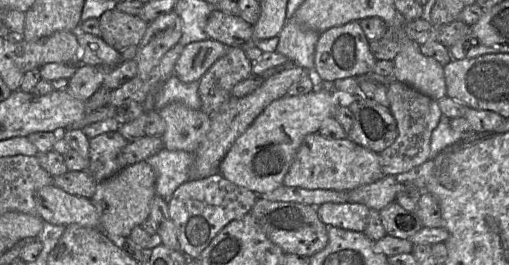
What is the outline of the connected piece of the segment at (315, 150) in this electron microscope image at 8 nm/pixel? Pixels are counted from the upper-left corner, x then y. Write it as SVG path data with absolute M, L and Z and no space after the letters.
M317 132L304 138L284 176L283 185L309 190L350 191L374 183L384 176L380 165L380 154L354 143L348 137L329 139Z

